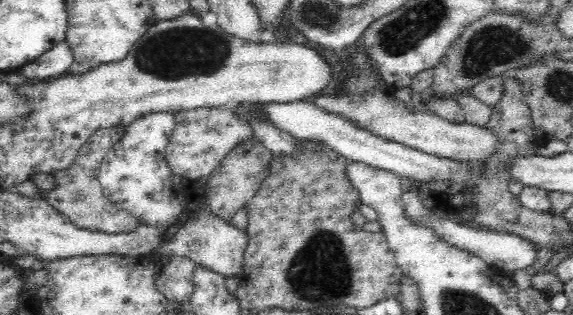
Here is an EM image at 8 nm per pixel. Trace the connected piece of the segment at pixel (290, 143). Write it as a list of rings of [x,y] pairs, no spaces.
[[[252,116],[250,124],[254,130],[254,139],[270,151],[272,156],[293,156],[294,150],[297,149],[298,141],[290,134],[279,130],[272,123],[259,120],[257,116]]]

